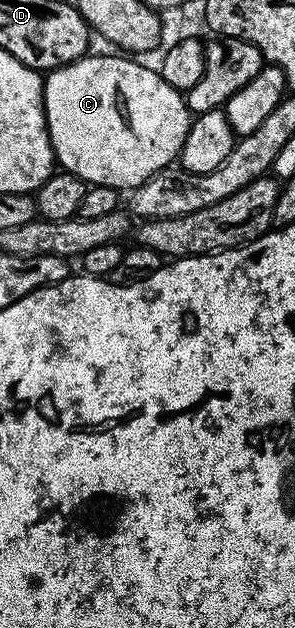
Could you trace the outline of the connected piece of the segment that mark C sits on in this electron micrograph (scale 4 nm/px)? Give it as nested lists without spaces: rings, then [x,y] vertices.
[[[89,53],[84,56],[83,59],[76,59],[72,63],[67,63],[64,67],[57,67],[54,71],[47,72],[46,78],[44,79],[44,112],[46,113],[46,125],[48,126],[48,136],[50,137],[50,145],[52,146],[52,151],[56,155],[56,163],[59,164],[63,170],[68,171],[71,175],[77,175],[79,179],[83,181],[83,183],[89,184],[94,187],[115,187],[117,189],[131,189],[133,187],[137,187],[138,185],[142,185],[150,178],[152,175],[157,175],[160,171],[164,170],[165,167],[171,167],[173,164],[177,162],[180,158],[180,150],[182,149],[182,145],[186,141],[186,133],[190,129],[190,125],[193,121],[193,114],[188,109],[188,105],[185,99],[185,96],[181,94],[181,92],[176,91],[170,85],[166,85],[166,81],[162,76],[160,76],[159,70],[153,69],[152,71],[148,67],[143,67],[143,62],[137,61],[132,57],[125,57],[120,53],[112,53],[116,55],[95,55],[95,53]]]

